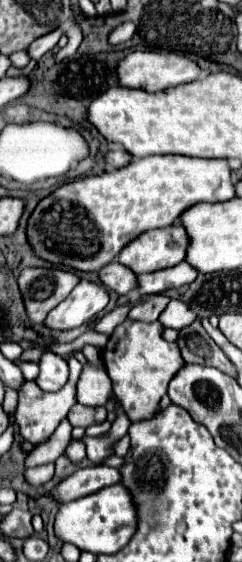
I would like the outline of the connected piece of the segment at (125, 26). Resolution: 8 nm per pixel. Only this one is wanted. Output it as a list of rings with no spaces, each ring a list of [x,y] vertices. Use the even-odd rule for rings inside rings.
[[[122,22],[120,26],[116,26],[116,28],[110,30],[110,34],[108,34],[108,44],[110,44],[110,46],[116,46],[116,44],[122,44],[122,42],[130,40],[134,35],[134,30],[136,30],[136,26],[134,26],[132,22]]]

